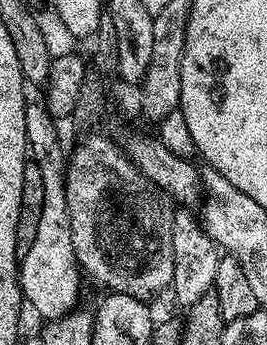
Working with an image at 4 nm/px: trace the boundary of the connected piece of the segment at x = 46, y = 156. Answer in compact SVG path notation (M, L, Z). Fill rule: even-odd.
M33 102L25 105L25 142L32 163L39 166L43 173L43 211L39 213L39 227L35 233L35 242L31 242L31 250L19 260L21 278L21 295L24 303L29 304L42 316L42 321L58 320L63 314L74 311L78 307L77 299L81 296L81 265L75 258L75 250L71 242L71 214L67 210L67 194L65 193L65 170L67 167L67 148L61 145L61 136L57 133L58 121L53 119L44 103Z

